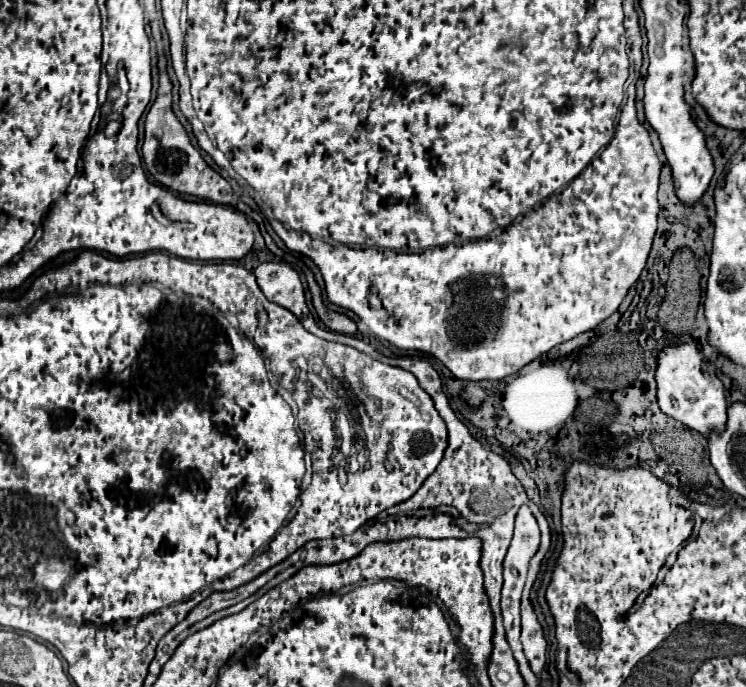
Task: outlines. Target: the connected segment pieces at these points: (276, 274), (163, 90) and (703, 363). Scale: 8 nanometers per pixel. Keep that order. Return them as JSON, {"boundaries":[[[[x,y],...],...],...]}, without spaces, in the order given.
{"boundaries":[[[[262,263],[254,269],[254,275],[256,275],[256,281],[258,281],[262,293],[270,301],[292,311],[300,319],[300,323],[304,325],[306,331],[310,331],[310,333],[326,339],[326,341],[336,341],[336,343],[346,343],[346,345],[356,347],[354,337],[332,333],[330,329],[318,327],[318,323],[310,315],[310,309],[304,301],[304,287],[302,287],[300,275],[290,265],[286,265],[286,263]]],[[[158,51],[160,55],[160,87],[158,87],[158,97],[154,105],[150,107],[150,113],[144,123],[144,145],[142,145],[142,157],[146,163],[146,169],[152,173],[152,177],[162,183],[164,187],[178,191],[182,195],[192,195],[204,201],[220,203],[220,205],[234,205],[234,195],[230,183],[214,171],[200,155],[196,147],[192,147],[190,137],[182,123],[176,119],[172,111],[172,81],[166,71],[166,57],[164,51]]],[[[668,345],[658,353],[656,361],[656,397],[660,409],[682,421],[686,427],[708,435],[710,431],[722,431],[726,423],[726,397],[722,381],[716,377],[714,365],[702,357],[702,353],[690,345]]]]}

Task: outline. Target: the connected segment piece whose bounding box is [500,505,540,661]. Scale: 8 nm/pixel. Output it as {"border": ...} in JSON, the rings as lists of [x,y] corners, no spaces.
{"border":[[[522,505],[518,515],[516,515],[516,525],[514,525],[514,537],[508,547],[508,553],[504,557],[504,585],[502,585],[502,599],[500,599],[500,609],[502,609],[502,619],[504,619],[504,629],[506,629],[506,641],[514,653],[516,659],[524,659],[522,645],[520,645],[520,597],[522,597],[522,587],[526,581],[526,571],[532,555],[538,551],[540,543],[540,529],[538,523],[528,509],[528,505]]]}

